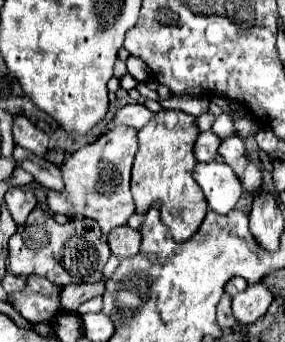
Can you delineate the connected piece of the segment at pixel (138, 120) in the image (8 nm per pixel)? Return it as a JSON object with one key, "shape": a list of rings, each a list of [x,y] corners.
{"shape":[[[126,104],[126,106],[122,106],[122,108],[118,108],[118,112],[116,112],[116,116],[112,118],[112,122],[98,134],[98,136],[102,136],[102,134],[106,134],[108,130],[112,130],[114,126],[118,126],[118,124],[124,124],[124,126],[132,126],[134,130],[140,130],[148,120],[152,118],[152,112],[146,108],[146,106],[142,106],[142,104]]]}

